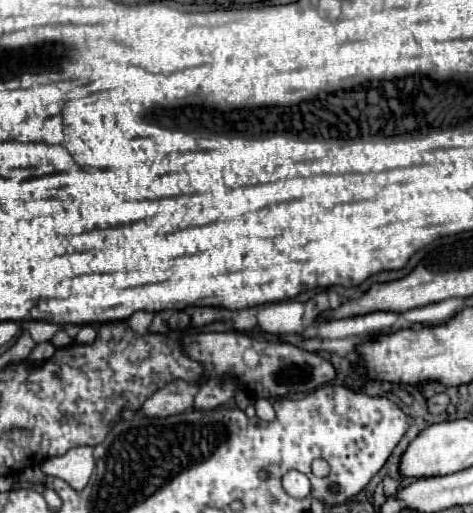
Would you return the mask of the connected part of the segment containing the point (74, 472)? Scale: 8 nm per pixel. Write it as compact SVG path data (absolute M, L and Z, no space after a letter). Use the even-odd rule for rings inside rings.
M75 446L63 456L53 456L41 462L41 470L47 476L61 478L75 490L83 490L87 486L93 468L95 460L91 446Z

